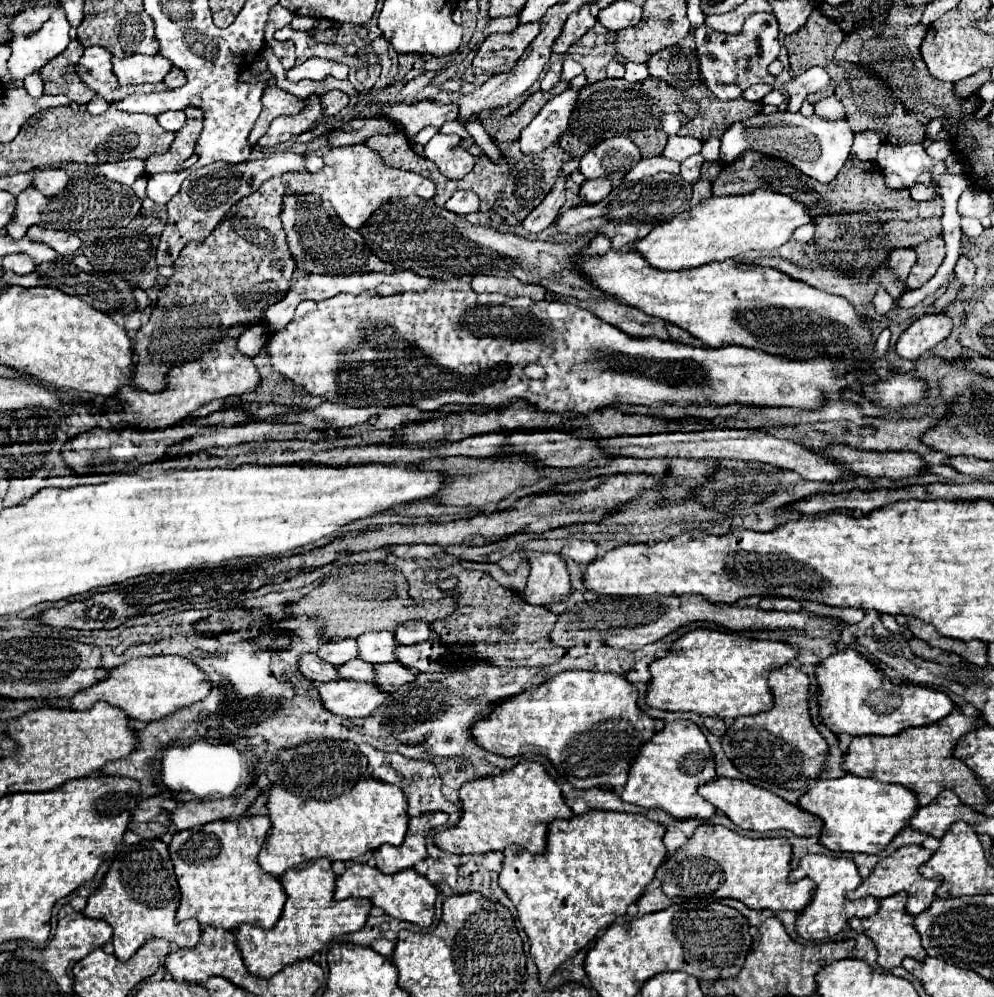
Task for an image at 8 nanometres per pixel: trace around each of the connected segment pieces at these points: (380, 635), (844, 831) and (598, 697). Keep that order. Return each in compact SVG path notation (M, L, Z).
M365 632L357 638L359 658L371 664L395 662L397 660L397 640L393 632Z
M845 774L833 780L817 780L817 784L797 802L803 810L823 820L821 844L835 852L881 854L887 844L905 828L919 808L915 792L905 786L885 784L879 780Z
M561 672L519 696L499 702L487 720L475 724L473 734L479 746L505 758L531 754L533 750L541 752L573 788L621 788L639 748L657 732L655 720L635 700L637 688L621 674Z

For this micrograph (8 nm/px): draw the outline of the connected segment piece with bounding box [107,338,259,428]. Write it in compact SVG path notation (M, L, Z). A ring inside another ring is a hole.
M223 338L199 360L173 368L167 374L167 388L163 392L151 394L135 386L123 386L121 392L117 392L117 400L125 406L125 412L123 414L107 412L107 418L111 420L111 424L125 424L137 428L167 428L179 424L191 412L195 412L197 408L205 406L211 400L241 396L245 392L253 392L257 386L259 372L253 360L237 350L237 338Z

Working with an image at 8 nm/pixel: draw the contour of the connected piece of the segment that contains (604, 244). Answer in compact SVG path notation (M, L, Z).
M597 236L593 238L583 250L581 254L587 254L587 256L601 256L601 254L607 254L611 250L611 242L605 240L605 236Z

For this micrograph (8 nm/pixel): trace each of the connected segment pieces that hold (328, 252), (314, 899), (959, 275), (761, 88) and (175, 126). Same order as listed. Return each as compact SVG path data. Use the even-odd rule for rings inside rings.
M307 194L307 196L287 196L283 204L283 230L287 232L287 244L291 254L295 256L297 268L313 274L331 274L331 276L347 276L347 274L367 274L367 272L397 272L389 262L379 260L373 252L369 252L363 236L351 228L347 228L331 210L331 204Z
M323 858L303 862L285 872L281 884L287 892L287 902L275 928L263 930L243 924L243 928L237 930L237 946L243 954L247 970L253 976L271 978L277 972L281 972L287 964L313 958L313 954L323 950L333 938L365 928L373 904L367 898L349 898L337 902L333 898L335 880L337 876L331 870L331 862Z
M960 256L955 268L955 277L964 285L971 285L976 273L976 266L971 259L965 256Z
M755 84L755 86L751 86L751 88L747 88L747 90L743 92L743 98L749 100L749 102L761 102L763 96L769 94L771 90L773 90L771 84Z
M163 112L157 116L157 122L167 130L167 132L179 132L185 124L185 112Z

